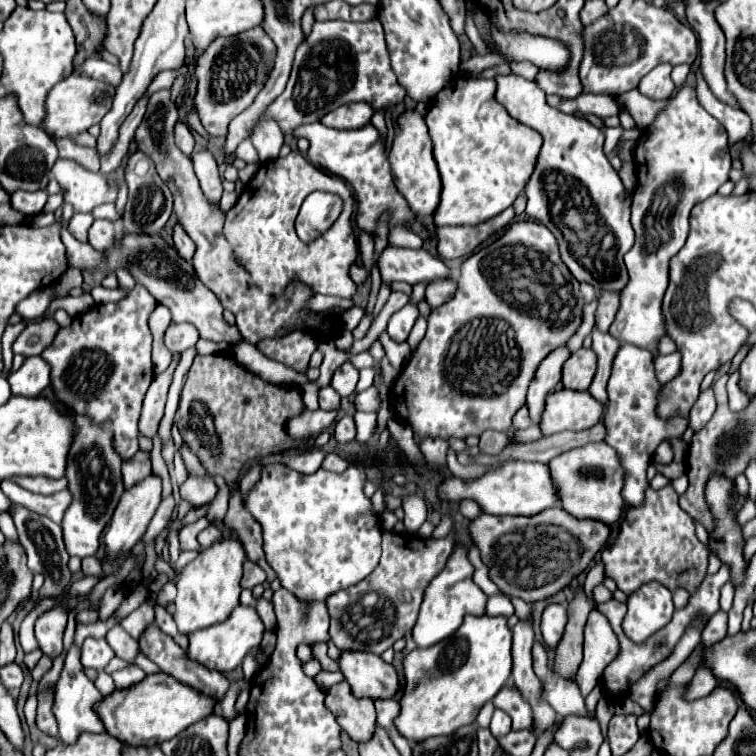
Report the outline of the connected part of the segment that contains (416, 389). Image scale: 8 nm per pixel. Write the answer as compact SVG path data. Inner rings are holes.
M513 222L499 240L463 262L457 284L455 296L431 310L425 338L389 388L391 408L413 428L417 444L425 438L465 440L483 430L507 432L515 412L525 404L527 388L541 360L551 350L565 346L583 322L585 302L579 282L561 260L555 236L539 222ZM469 412L475 412L475 420L469 420Z

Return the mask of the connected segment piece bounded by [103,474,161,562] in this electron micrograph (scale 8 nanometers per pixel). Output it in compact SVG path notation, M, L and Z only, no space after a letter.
M151 474L143 482L133 486L131 490L125 490L125 494L121 496L121 500L119 500L119 504L115 508L111 524L109 524L109 528L107 528L107 532L103 536L105 556L107 556L109 562L119 560L121 556L127 556L129 550L145 536L147 526L149 526L159 502L161 502L161 478L157 474Z

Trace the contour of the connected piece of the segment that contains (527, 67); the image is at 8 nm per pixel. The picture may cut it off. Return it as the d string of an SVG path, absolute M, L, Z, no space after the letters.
M511 64L511 72L523 76L523 78L527 78L527 80L535 80L535 76L539 74L539 72L535 70L535 66L531 66L531 64L519 64L519 66Z

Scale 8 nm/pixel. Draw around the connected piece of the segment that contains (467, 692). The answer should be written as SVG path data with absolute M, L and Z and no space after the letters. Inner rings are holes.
M467 616L461 628L447 640L431 646L431 648L415 648L403 658L405 672L405 688L399 700L401 712L393 720L395 728L401 736L405 736L411 744L417 744L429 736L449 736L457 732L457 728L465 724L473 724L479 710L485 702L489 702L501 686L509 680L511 674L511 630L507 628L505 616Z

